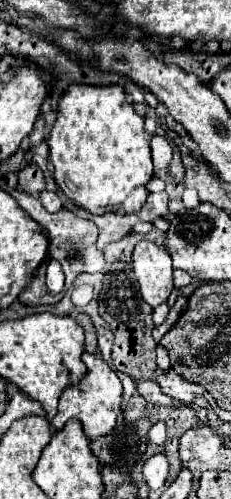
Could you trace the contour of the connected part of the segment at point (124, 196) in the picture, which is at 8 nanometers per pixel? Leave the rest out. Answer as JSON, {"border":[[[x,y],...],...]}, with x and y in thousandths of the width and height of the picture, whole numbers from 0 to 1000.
{"border":[[[316,168],[290,176],[281,192],[255,204],[247,240],[221,257],[212,289],[212,321],[229,333],[229,353],[255,381],[325,405],[342,417],[385,421],[394,429],[463,429],[463,425],[532,425],[576,429],[602,425],[636,401],[636,369],[662,357],[654,329],[654,269],[619,257],[619,236],[576,220],[576,212],[541,200],[524,172],[368,172]]]}

